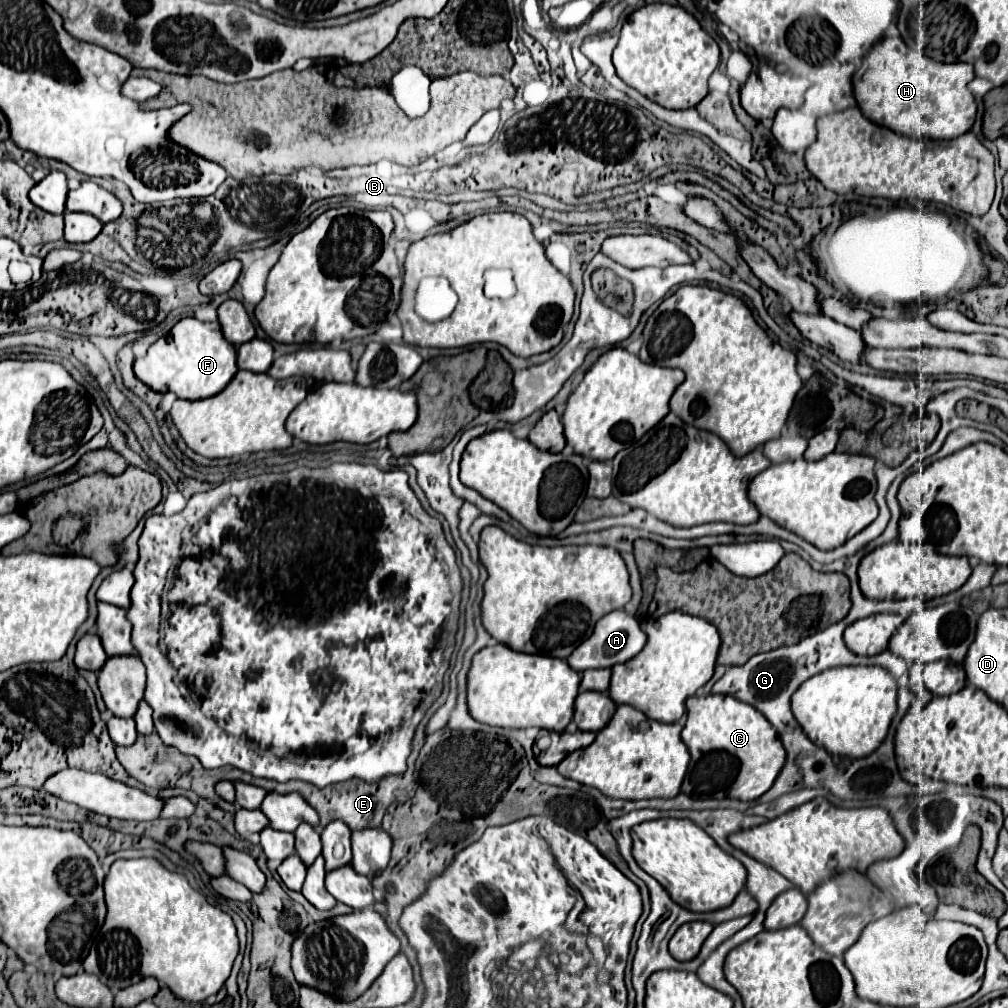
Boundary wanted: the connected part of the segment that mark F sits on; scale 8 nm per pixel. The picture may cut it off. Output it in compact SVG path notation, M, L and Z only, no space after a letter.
M194 317L180 319L172 331L150 345L148 355L134 361L134 373L158 393L172 391L178 399L206 399L220 393L236 375L236 347L228 343L218 323L204 323Z

